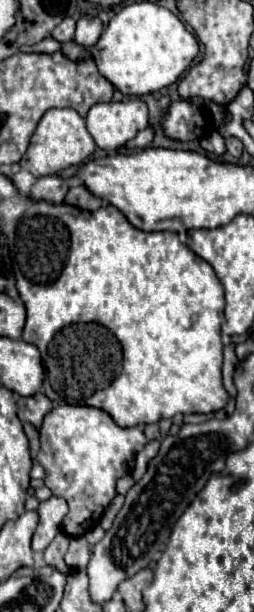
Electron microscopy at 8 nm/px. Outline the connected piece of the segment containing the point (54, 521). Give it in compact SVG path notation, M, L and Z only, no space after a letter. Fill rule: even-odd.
M51 497L47 501L43 501L37 509L39 513L39 525L33 533L33 551L43 551L51 541L53 537L59 533L59 527L61 527L61 521L67 513L67 503L61 499L61 497Z

